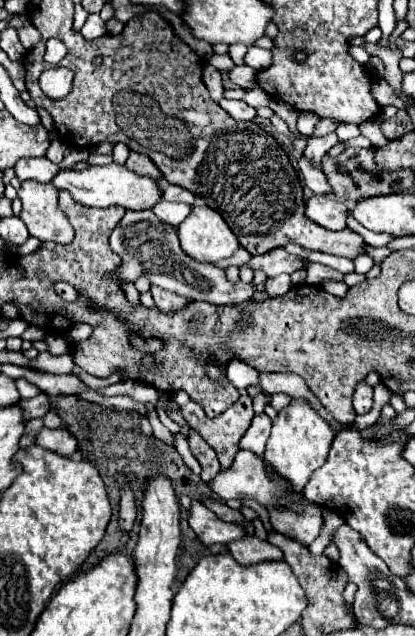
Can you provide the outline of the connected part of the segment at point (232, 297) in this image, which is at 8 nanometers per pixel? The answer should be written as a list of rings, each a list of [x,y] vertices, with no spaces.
[[[126,211],[126,215],[120,219],[116,229],[110,235],[110,247],[114,253],[122,257],[120,267],[108,273],[108,277],[116,279],[120,287],[126,283],[134,283],[140,275],[148,275],[150,285],[162,287],[166,291],[174,291],[176,295],[182,295],[192,301],[210,301],[214,305],[230,305],[230,303],[244,303],[252,297],[254,285],[246,285],[242,281],[230,283],[224,275],[224,269],[218,269],[216,265],[206,265],[190,259],[178,243],[176,229],[168,223],[162,223],[154,211]]]

